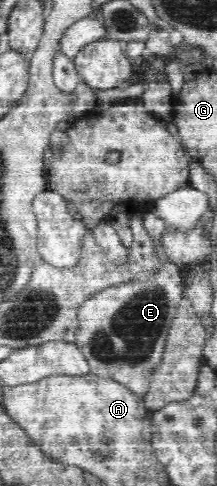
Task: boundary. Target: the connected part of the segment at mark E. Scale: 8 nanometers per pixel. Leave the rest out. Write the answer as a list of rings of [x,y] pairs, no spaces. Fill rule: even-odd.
[[[143,214],[140,217],[148,232],[153,256],[157,265],[153,266],[146,279],[129,279],[119,285],[93,293],[80,303],[77,314],[77,329],[74,343],[88,362],[90,372],[102,377],[114,377],[123,382],[132,392],[144,397],[149,391],[152,371],[160,361],[165,337],[175,319],[182,293],[185,289],[180,267],[166,254],[163,233],[167,223],[158,215]]]

